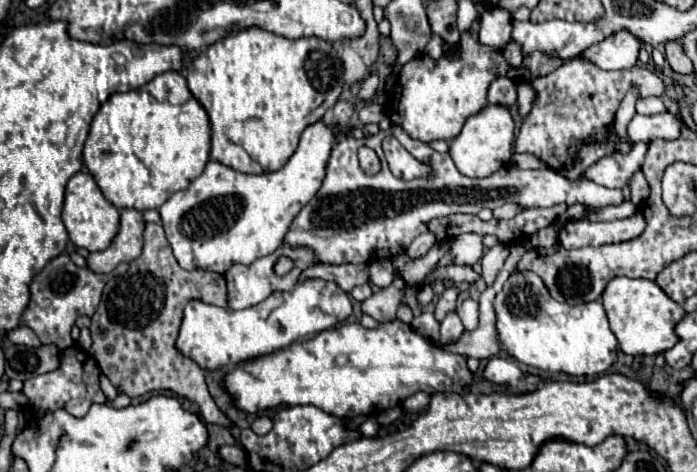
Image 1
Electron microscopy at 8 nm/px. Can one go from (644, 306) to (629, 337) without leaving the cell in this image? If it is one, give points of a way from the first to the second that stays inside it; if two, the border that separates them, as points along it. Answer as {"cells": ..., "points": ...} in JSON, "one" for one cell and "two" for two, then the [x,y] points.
{"cells":"one","points":[[638,322]]}

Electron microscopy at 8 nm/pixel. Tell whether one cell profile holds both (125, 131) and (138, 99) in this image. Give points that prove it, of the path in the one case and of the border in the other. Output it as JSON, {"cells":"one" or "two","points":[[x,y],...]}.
{"cells":"one","points":[[116,128],[123,105]]}

